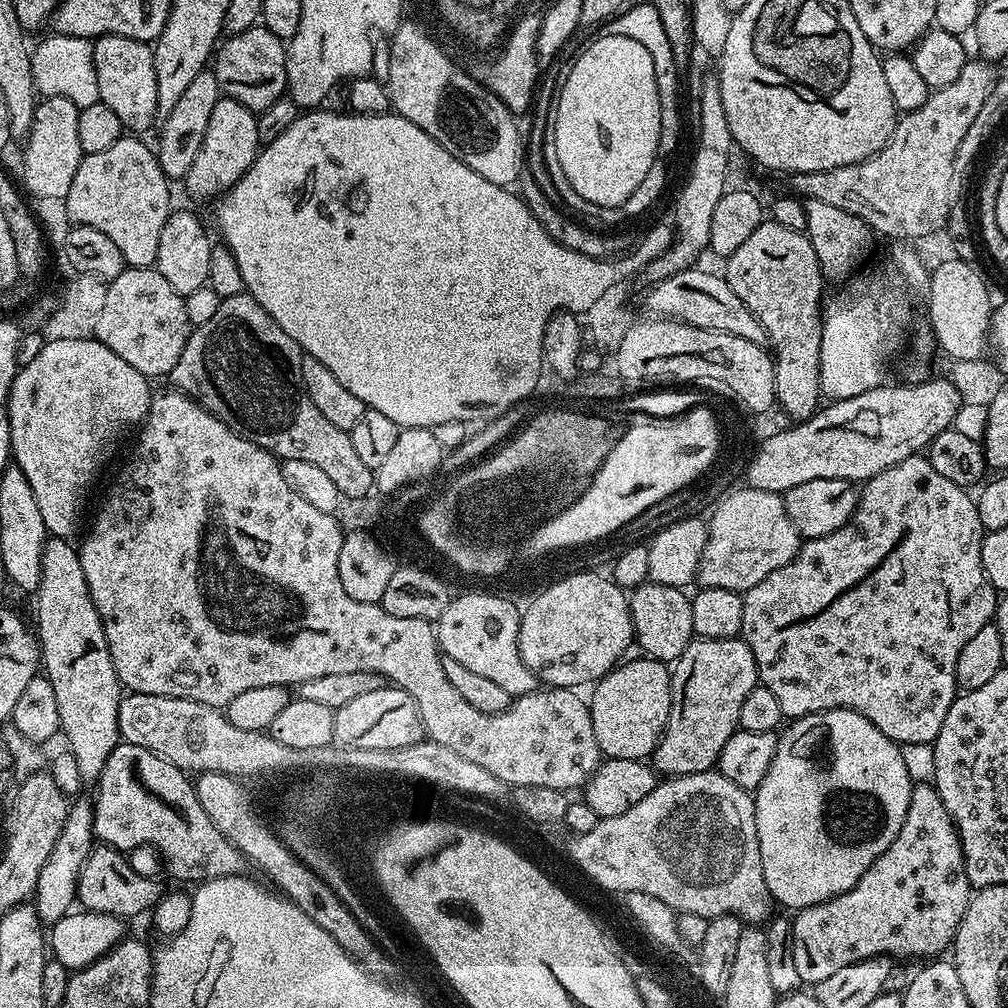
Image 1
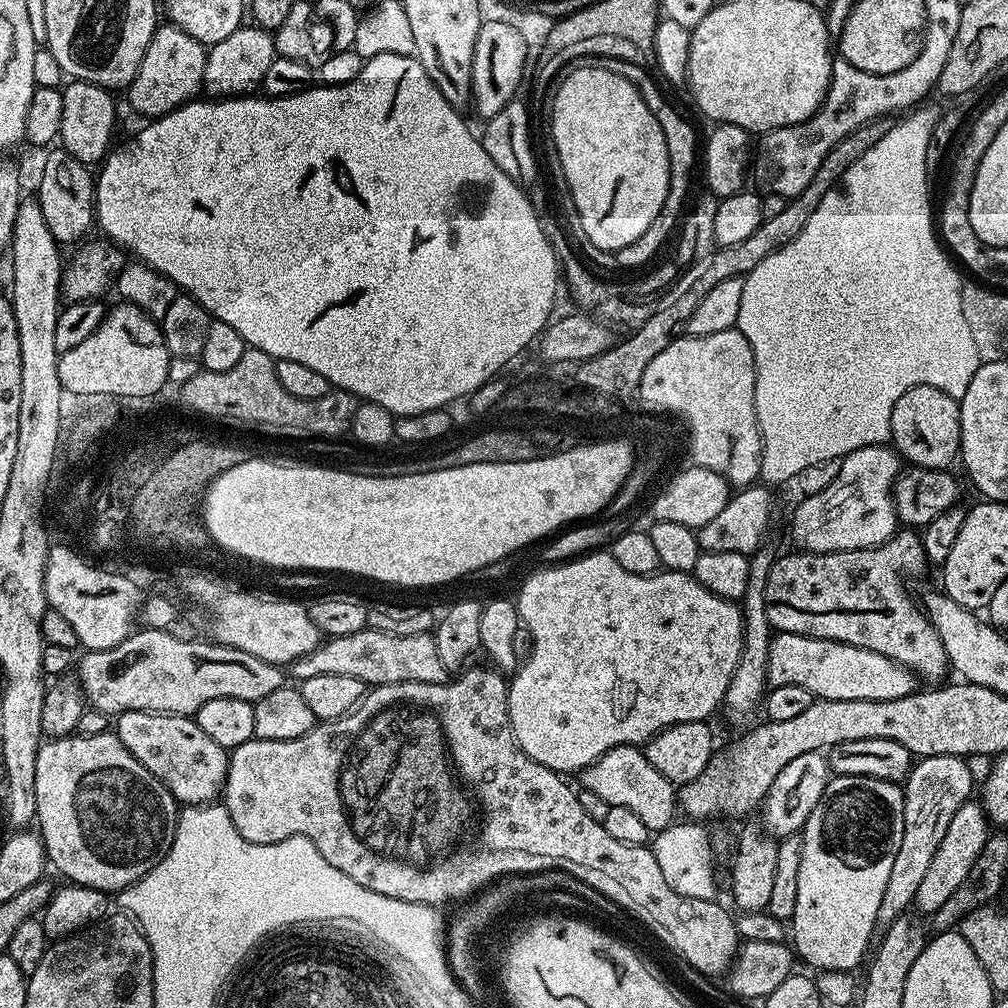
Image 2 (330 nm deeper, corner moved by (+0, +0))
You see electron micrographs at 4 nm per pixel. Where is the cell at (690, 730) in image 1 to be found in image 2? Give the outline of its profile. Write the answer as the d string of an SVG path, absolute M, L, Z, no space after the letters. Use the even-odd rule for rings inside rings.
M776 632L770 642L770 656L766 658L768 688L778 686L803 686L817 700L857 700L858 702L890 702L890 698L906 698L917 691L918 677L906 666L886 658L886 654L874 654L858 646L850 646L837 640L823 640L793 632Z

